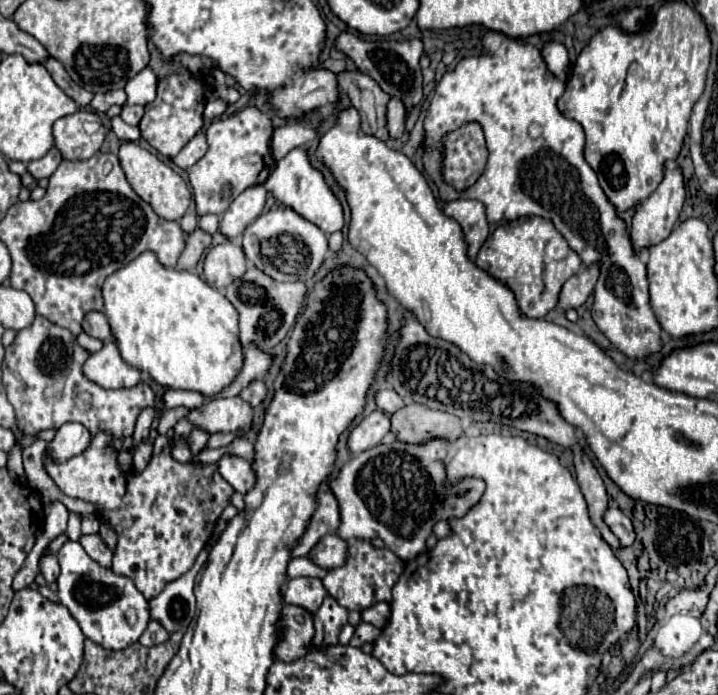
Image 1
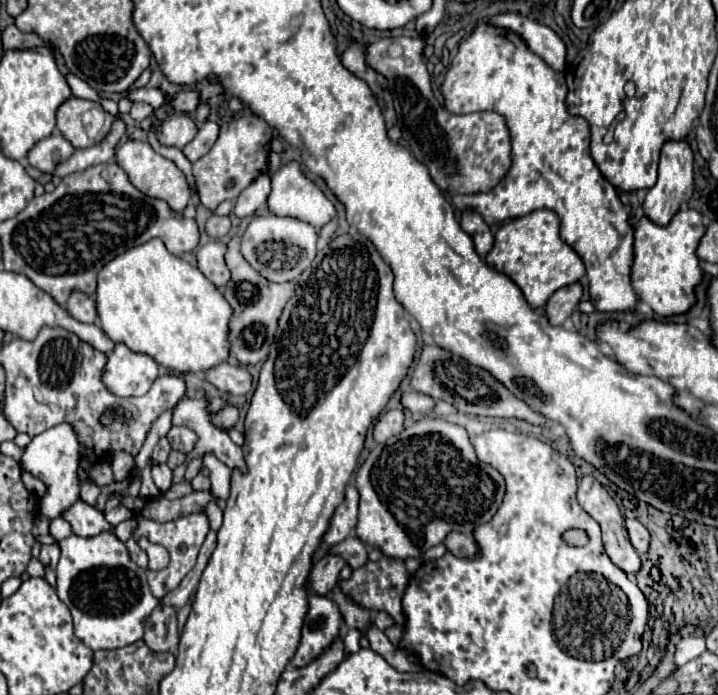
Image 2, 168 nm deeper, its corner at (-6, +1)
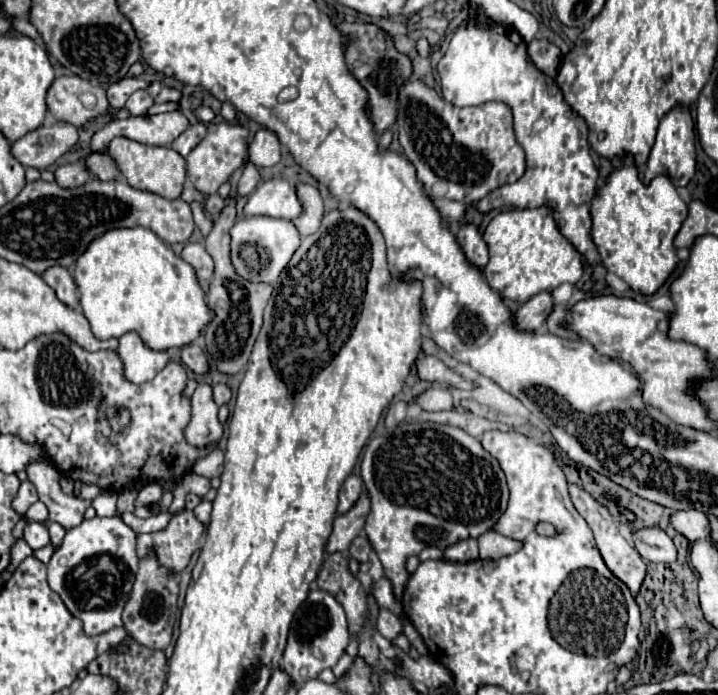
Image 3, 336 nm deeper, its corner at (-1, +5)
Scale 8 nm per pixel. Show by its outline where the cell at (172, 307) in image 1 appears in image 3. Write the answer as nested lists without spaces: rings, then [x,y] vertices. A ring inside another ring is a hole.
[[[112,229],[110,233],[104,233],[78,259],[74,279],[80,293],[82,311],[98,339],[118,339],[128,331],[136,331],[146,347],[154,351],[168,351],[172,347],[186,347],[196,341],[216,317],[214,309],[206,303],[206,293],[198,283],[194,267],[178,257],[150,229]]]

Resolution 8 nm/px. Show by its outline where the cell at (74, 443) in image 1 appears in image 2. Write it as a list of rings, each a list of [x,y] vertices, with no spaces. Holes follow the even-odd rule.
[[[61,423],[53,429],[47,429],[35,435],[31,443],[23,447],[23,455],[19,461],[23,471],[31,473],[33,477],[41,479],[47,485],[47,493],[41,499],[41,513],[49,519],[59,517],[59,513],[63,513],[67,507],[71,507],[79,499],[79,477],[77,477],[79,453],[81,453],[81,445],[77,441],[73,427],[67,423]]]

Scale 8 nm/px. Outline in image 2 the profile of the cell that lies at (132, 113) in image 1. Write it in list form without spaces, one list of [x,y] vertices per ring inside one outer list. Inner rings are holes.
[[[133,103],[129,115],[131,115],[135,121],[143,121],[143,119],[147,119],[151,113],[153,113],[153,107],[151,107],[149,103]]]

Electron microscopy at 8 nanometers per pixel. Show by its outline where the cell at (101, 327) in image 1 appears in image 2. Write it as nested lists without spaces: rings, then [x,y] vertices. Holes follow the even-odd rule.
[[[71,293],[71,297],[67,299],[65,309],[83,323],[95,323],[97,317],[97,309],[95,309],[95,297],[93,295],[85,295],[85,293]]]

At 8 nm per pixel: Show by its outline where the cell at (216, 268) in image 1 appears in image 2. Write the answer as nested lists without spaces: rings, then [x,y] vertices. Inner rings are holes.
[[[211,241],[197,251],[197,265],[201,273],[215,285],[223,287],[229,281],[229,269],[225,265],[225,243]]]

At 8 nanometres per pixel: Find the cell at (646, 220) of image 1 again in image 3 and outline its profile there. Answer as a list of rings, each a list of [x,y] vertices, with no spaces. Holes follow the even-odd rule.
[[[674,107],[662,121],[658,127],[658,135],[656,135],[656,143],[652,147],[648,165],[646,165],[646,173],[644,173],[644,183],[650,185],[650,181],[658,175],[668,175],[672,177],[676,187],[686,187],[688,181],[694,177],[696,171],[696,147],[694,147],[694,123],[692,117],[688,113],[688,109],[684,107]],[[668,165],[674,165],[674,173],[670,173]]]

